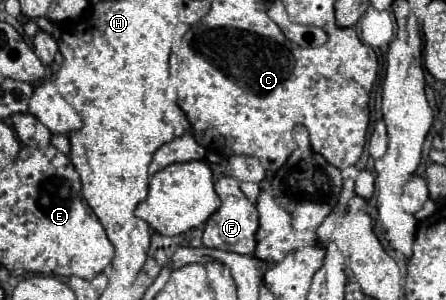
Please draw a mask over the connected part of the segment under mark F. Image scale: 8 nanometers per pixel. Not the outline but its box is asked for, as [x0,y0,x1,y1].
[203,176,257,254]

